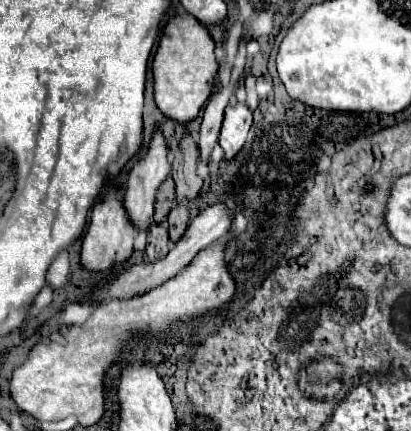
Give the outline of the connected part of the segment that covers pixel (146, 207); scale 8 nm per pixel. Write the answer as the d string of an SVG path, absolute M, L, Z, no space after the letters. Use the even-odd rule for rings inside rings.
M156 132L156 136L150 142L150 148L140 156L140 160L134 164L134 168L130 170L128 176L128 184L126 184L126 194L124 194L124 210L132 222L132 226L140 232L150 232L152 226L152 216L154 216L154 204L156 204L156 192L160 188L160 184L168 178L168 174L172 172L172 166L166 160L168 148L164 142L164 136L160 132Z

